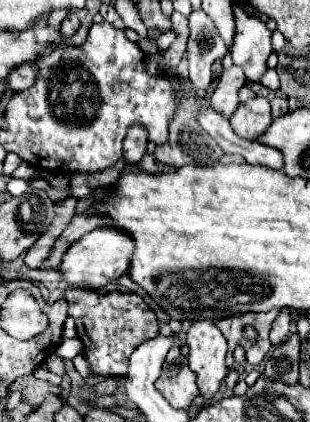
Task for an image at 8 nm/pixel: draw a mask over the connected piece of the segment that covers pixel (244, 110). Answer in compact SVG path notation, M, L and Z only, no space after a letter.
M253 97L245 103L239 103L229 121L239 137L255 141L255 135L261 135L271 125L269 99Z

